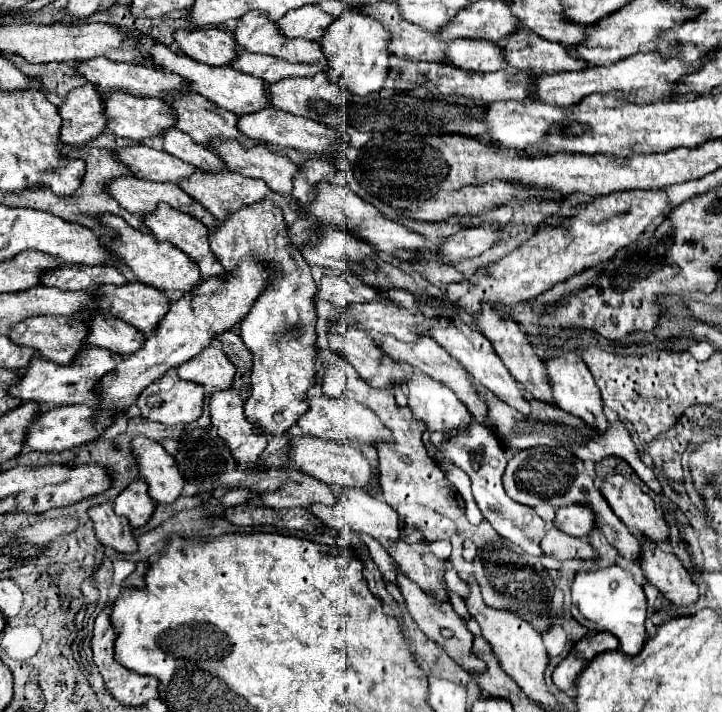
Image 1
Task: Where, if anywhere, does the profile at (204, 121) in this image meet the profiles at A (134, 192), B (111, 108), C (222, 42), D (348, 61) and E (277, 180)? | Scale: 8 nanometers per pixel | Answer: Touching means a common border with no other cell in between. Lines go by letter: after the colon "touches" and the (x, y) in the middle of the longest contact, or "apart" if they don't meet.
A: apart
B: touches (173, 110)
C: apart
D: apart
E: touches (240, 143)

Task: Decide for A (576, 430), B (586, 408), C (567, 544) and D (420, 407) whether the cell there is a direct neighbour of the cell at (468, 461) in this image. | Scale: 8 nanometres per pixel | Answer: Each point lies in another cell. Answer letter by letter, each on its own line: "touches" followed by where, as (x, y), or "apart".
A: touches (500, 442)
B: apart
C: touches (541, 540)
D: touches (460, 430)

